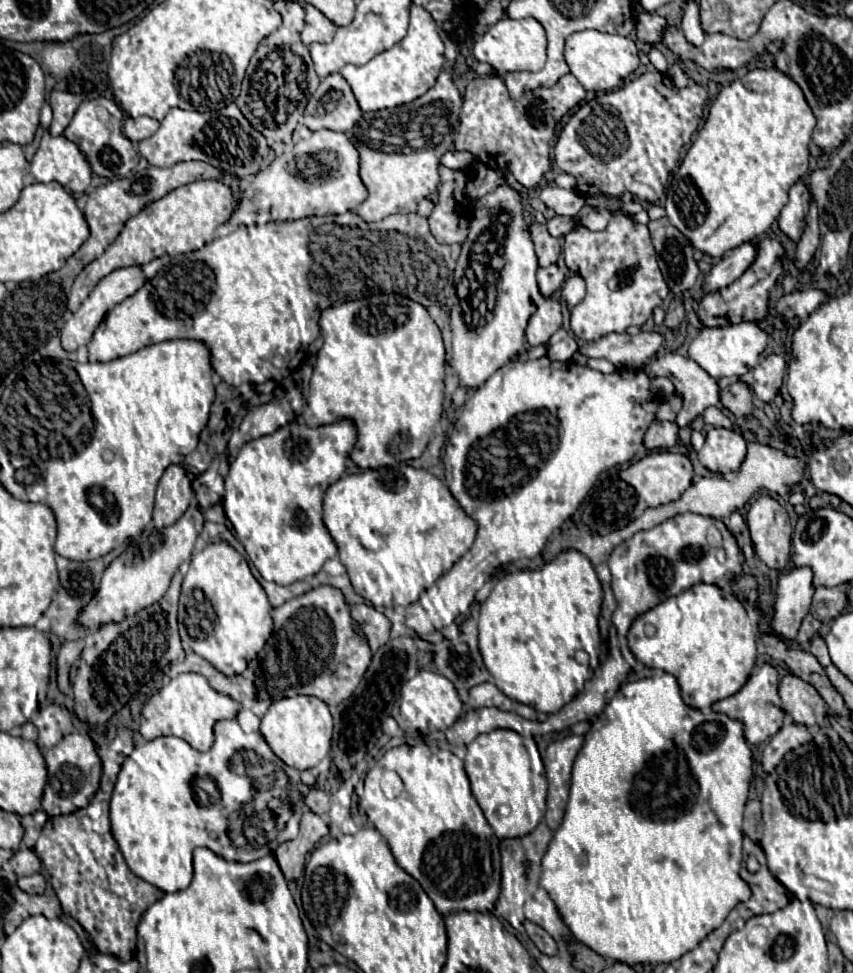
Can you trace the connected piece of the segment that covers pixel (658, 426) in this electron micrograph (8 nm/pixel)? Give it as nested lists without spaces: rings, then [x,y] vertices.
[[[653,421],[645,433],[645,447],[649,451],[671,449],[679,439],[679,427],[671,421]]]

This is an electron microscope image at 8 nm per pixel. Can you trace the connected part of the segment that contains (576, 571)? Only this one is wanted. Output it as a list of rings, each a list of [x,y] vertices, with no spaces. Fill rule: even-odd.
[[[565,551],[551,563],[543,565],[539,571],[517,571],[505,575],[493,587],[485,603],[481,603],[481,615],[479,615],[479,649],[485,667],[495,679],[495,685],[509,699],[531,705],[533,709],[547,715],[557,713],[561,707],[573,701],[583,691],[585,681],[591,677],[589,665],[592,669],[600,665],[601,636],[598,618],[601,601],[603,601],[601,581],[597,579],[591,561],[579,551]],[[589,605],[591,607],[597,605],[597,611],[589,609]],[[569,649],[573,651],[583,649],[583,651],[578,651],[573,659]]]

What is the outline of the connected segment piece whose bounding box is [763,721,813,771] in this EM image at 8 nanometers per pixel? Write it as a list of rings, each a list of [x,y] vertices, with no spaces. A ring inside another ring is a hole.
[[[785,723],[769,741],[769,747],[763,751],[763,769],[771,771],[777,767],[777,763],[783,759],[785,753],[791,749],[797,749],[799,745],[813,739],[813,731],[807,725],[801,723]]]

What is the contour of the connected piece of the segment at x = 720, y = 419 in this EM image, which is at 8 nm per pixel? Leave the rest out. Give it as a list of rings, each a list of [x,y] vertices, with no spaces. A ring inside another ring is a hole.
[[[711,407],[711,409],[705,411],[705,421],[713,423],[715,427],[725,427],[725,429],[737,431],[737,425],[729,417],[725,417],[725,413],[721,409],[717,409],[717,407]]]

